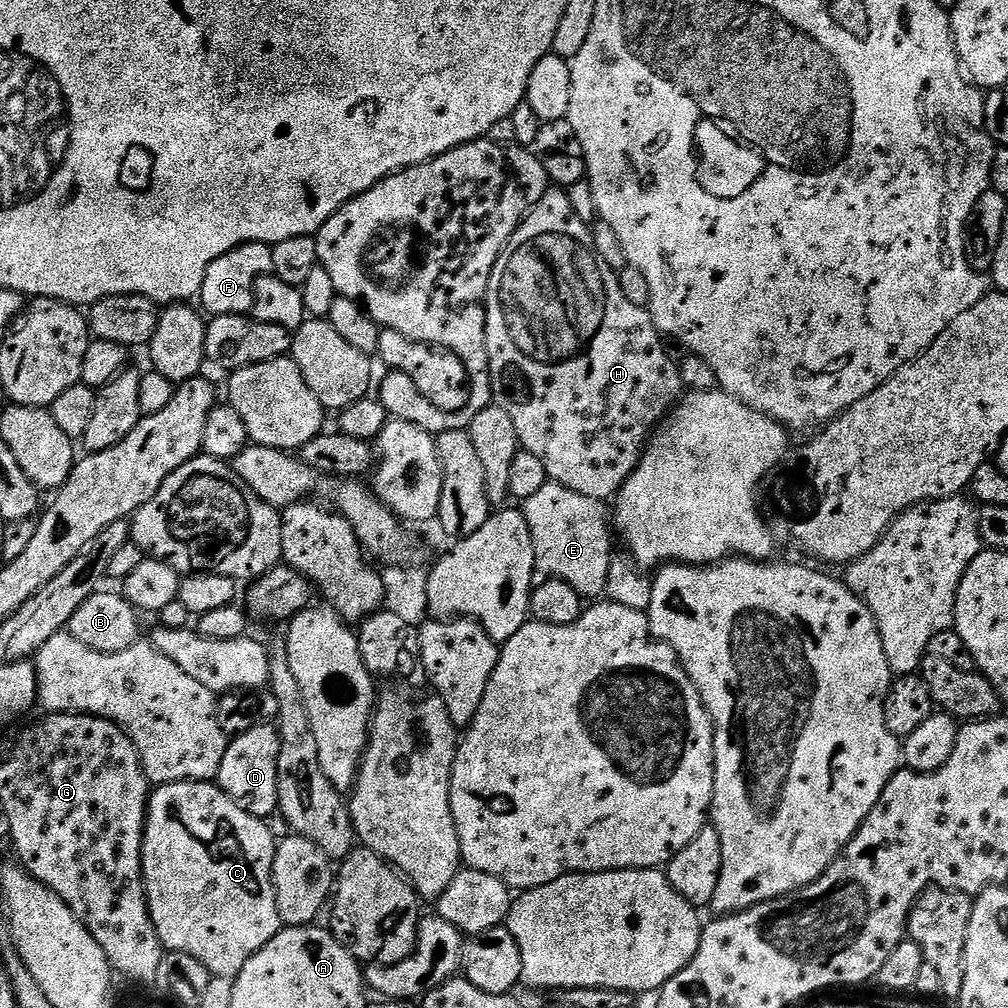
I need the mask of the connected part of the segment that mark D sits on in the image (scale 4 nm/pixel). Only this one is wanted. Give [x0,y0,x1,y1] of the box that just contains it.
[215,724,280,821]

